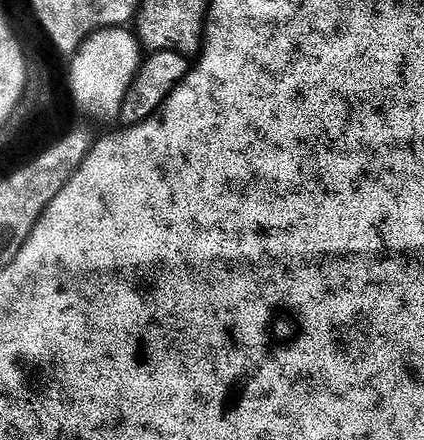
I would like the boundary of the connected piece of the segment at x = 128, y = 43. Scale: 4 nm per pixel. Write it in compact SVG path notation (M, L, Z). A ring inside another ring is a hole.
M127 27L120 31L107 31L97 35L83 49L75 65L75 89L83 107L112 124L121 116L123 100L143 62L143 48L136 34Z

